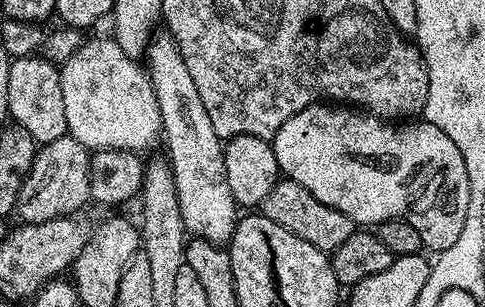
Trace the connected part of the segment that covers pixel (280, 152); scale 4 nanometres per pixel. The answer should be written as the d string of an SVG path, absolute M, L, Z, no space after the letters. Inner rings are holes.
M314 105L295 113L295 117L283 121L283 125L274 133L271 142L277 158L277 166L284 178L294 179L299 185L303 185L303 189L307 189L307 193L323 201L323 205L339 209L339 213L353 220L354 224L376 225L388 219L405 219L413 226L415 233L419 233L421 242L426 248L430 247L433 253L440 253L446 251L451 245L455 245L459 232L463 230L463 221L467 221L467 205L469 204L467 165L463 165L463 157L459 149L455 149L455 141L451 141L451 137L447 137L443 129L435 129L435 125L424 121L405 121L398 125L396 122L378 119L376 115L362 113L357 109L346 109L341 105Z

